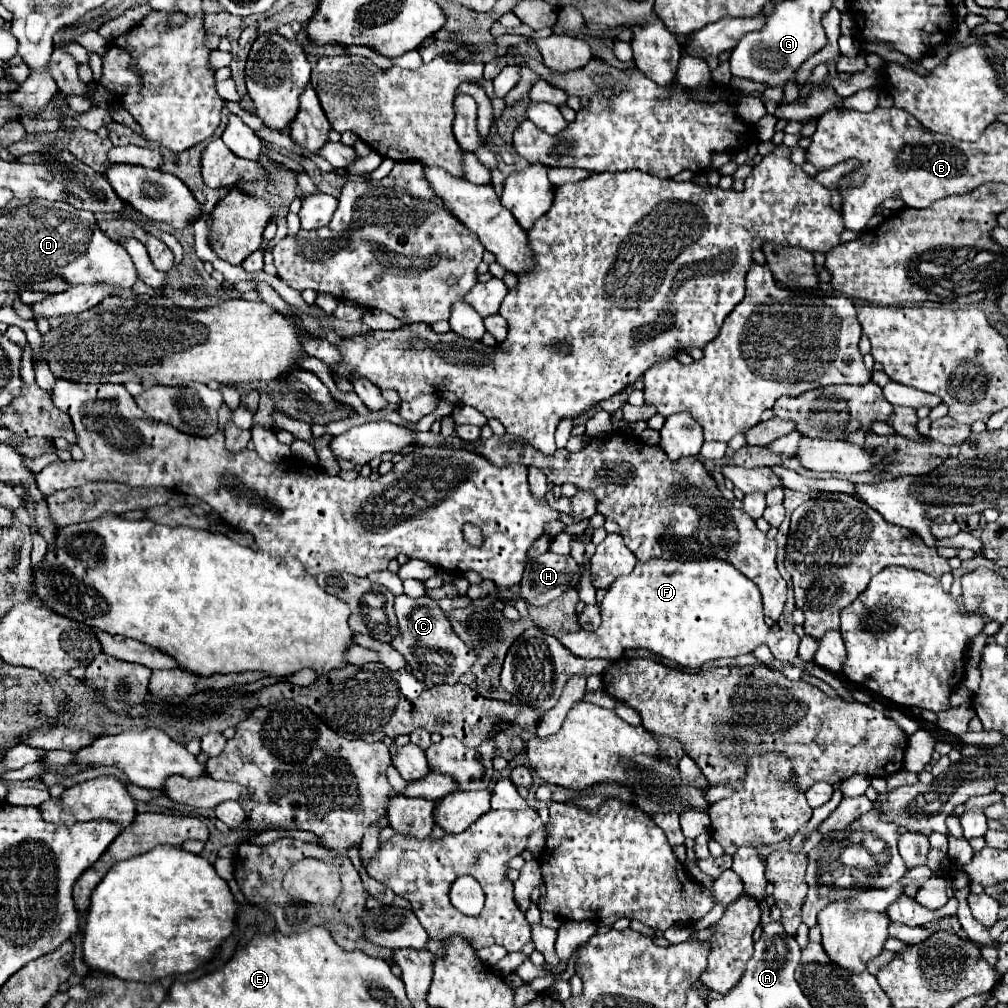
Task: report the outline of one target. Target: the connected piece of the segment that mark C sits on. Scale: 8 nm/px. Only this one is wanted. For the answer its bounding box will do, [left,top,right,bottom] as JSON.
[391,594,475,684]

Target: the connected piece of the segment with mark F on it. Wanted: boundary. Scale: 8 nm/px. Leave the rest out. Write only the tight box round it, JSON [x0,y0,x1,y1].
[561,558,799,668]

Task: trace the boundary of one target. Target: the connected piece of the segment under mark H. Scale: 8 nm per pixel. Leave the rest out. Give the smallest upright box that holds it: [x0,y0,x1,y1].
[519,552,581,606]

